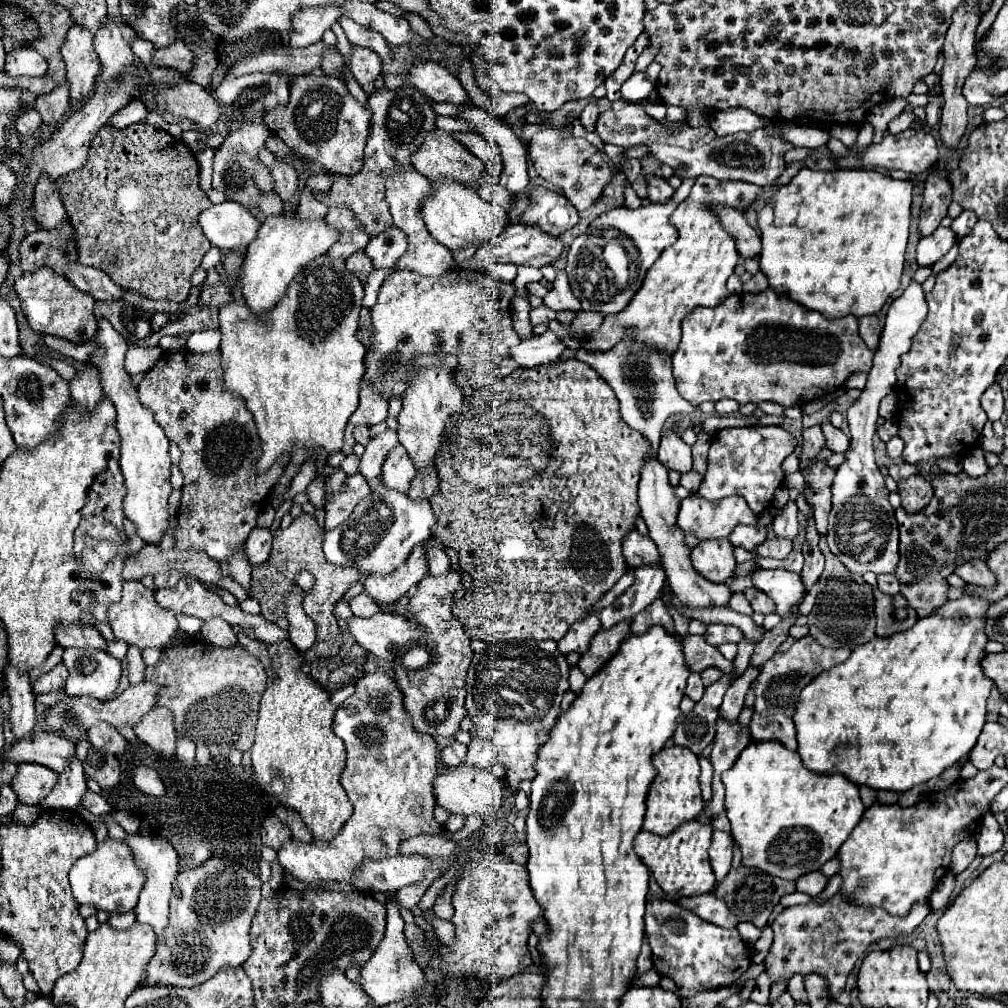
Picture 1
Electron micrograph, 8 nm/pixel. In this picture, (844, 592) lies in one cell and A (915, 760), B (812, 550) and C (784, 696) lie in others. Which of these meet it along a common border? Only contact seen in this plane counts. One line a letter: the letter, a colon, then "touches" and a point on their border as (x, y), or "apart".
A: touches (863, 643)
B: touches (822, 557)
C: touches (828, 646)

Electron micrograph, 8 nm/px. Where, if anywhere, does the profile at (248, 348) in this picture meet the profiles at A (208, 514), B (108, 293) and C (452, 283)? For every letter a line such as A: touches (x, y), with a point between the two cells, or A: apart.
A: touches (252, 417)
B: apart
C: touches (364, 364)

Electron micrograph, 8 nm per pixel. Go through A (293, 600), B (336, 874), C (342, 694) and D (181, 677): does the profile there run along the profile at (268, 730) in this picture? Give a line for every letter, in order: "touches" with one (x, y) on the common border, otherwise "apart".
A: touches (293, 644)
B: touches (342, 779)
C: touches (330, 700)
D: touches (263, 691)

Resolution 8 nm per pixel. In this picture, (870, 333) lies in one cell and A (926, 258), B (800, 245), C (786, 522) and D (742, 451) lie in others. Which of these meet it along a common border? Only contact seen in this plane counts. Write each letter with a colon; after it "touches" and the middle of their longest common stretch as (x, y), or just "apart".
A: apart
B: touches (868, 314)
C: apart
D: apart

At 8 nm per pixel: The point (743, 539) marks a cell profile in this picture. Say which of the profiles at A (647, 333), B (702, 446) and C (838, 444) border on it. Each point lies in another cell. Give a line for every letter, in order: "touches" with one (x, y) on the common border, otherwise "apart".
A: apart
B: apart
C: apart

